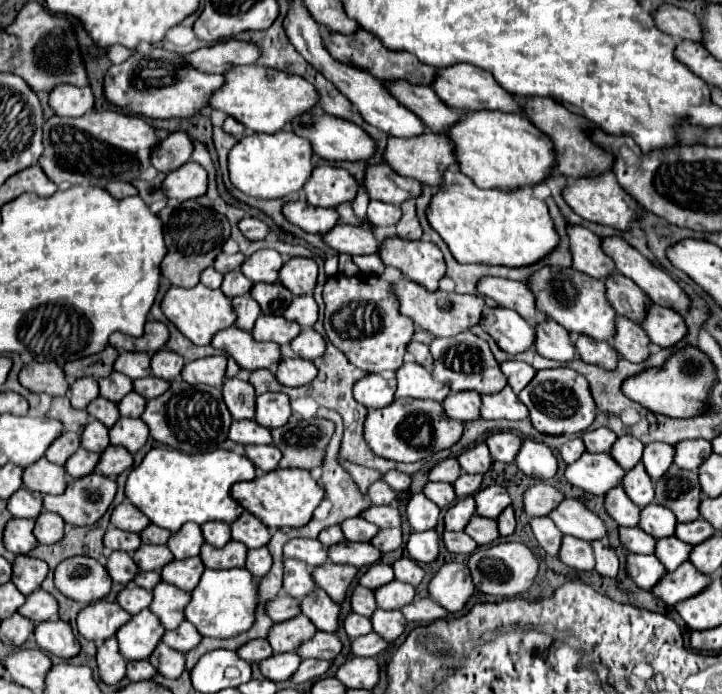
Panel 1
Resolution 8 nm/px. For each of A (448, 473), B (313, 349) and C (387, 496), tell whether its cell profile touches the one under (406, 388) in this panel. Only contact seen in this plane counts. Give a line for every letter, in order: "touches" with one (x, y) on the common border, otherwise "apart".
A: apart
B: apart
C: apart

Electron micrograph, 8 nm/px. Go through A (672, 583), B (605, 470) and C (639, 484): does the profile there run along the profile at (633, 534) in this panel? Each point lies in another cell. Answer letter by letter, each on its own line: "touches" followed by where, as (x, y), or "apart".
A: apart
B: apart
C: apart

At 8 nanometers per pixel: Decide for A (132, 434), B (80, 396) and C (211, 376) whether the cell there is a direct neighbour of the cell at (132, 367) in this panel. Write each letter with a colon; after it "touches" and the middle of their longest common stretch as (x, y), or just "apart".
A: apart
B: apart
C: apart

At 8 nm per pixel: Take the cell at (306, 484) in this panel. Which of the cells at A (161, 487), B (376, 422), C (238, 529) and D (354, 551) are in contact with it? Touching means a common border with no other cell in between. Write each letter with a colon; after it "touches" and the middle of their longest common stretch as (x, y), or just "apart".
A: touches (230, 491)
B: apart
C: touches (256, 517)
D: apart

